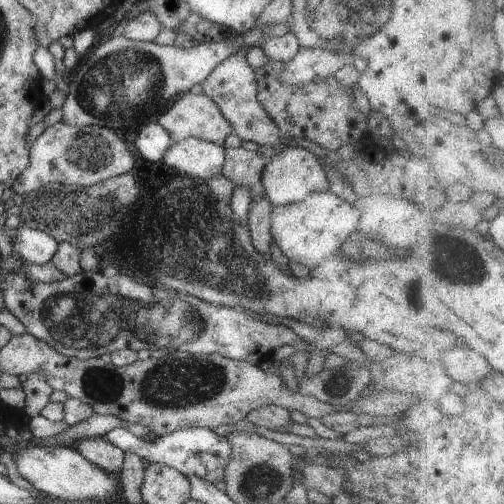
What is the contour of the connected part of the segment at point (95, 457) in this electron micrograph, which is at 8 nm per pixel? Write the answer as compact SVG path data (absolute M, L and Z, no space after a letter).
M82 438L74 446L88 462L100 466L108 474L118 476L122 472L124 451L103 438Z

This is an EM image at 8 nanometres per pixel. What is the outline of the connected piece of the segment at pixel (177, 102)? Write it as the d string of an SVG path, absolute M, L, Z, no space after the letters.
M188 91L173 100L161 114L158 124L168 131L172 142L180 142L188 137L200 138L205 141L223 144L228 134L233 132L231 122L223 115L218 105L208 96L192 94Z

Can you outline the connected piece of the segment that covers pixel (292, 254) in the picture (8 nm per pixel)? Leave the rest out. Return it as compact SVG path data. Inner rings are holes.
M331 192L314 194L308 200L300 200L298 204L272 207L270 230L274 244L282 250L289 260L307 266L309 270L324 265L328 256L332 256L344 240L356 230L360 212L352 208L344 198Z

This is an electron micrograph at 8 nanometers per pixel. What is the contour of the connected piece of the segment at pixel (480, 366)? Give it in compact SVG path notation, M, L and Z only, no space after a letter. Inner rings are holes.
M452 348L448 350L444 356L444 364L448 368L448 372L454 376L454 380L470 384L470 382L480 382L486 376L490 376L490 372L494 370L488 362L488 358L484 358L482 354L478 354L472 348Z

